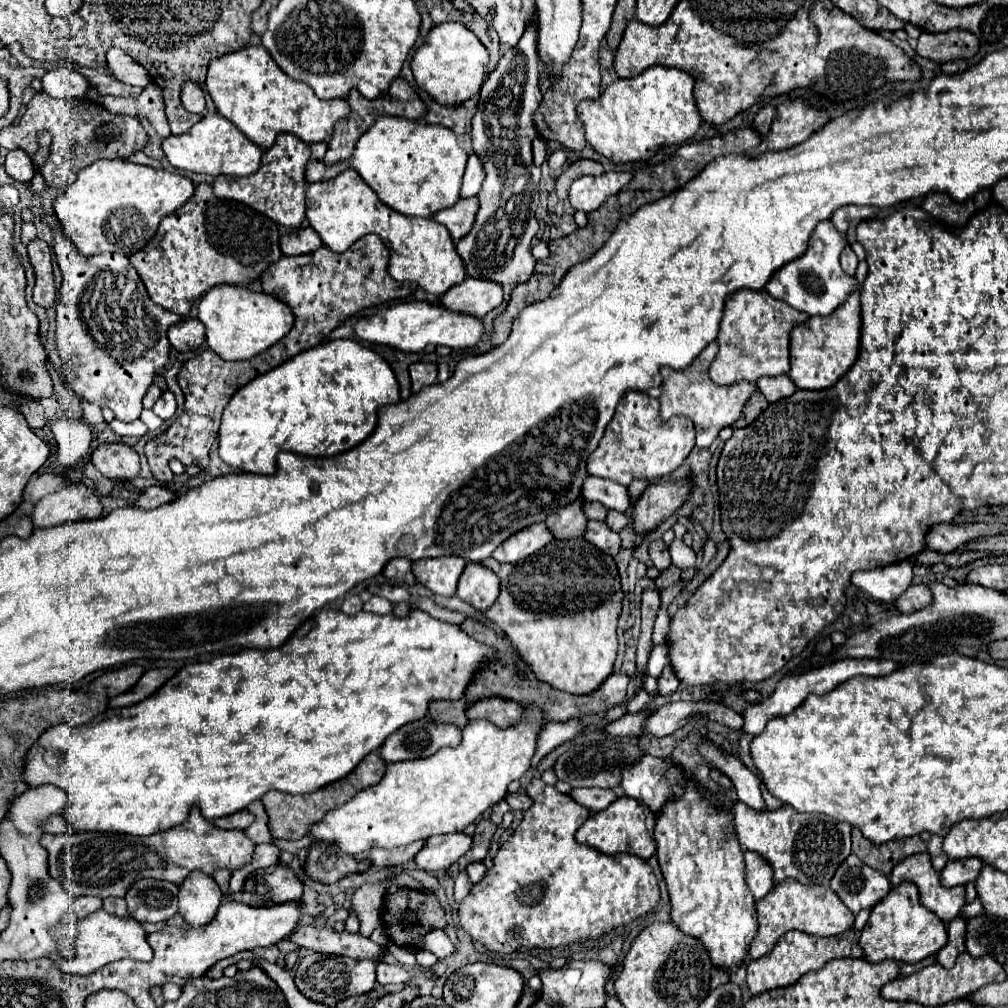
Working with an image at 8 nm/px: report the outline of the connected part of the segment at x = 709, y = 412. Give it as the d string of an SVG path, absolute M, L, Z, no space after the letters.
M712 342L704 348L704 352L684 370L672 370L664 366L662 372L662 396L660 396L660 416L662 420L668 420L672 416L688 416L696 424L696 442L700 448L708 448L716 438L718 432L726 426L732 426L740 414L748 398L756 392L756 384L750 382L738 382L730 386L714 384L708 376L708 368L716 356L718 344Z

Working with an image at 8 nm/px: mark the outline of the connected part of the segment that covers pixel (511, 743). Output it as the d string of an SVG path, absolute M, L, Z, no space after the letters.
M526 708L524 720L506 730L486 720L470 720L462 730L462 744L458 748L442 748L430 758L388 764L378 784L358 792L352 800L334 808L334 812L328 812L310 828L308 836L314 842L334 844L340 852L356 856L370 848L390 850L430 836L462 832L484 810L504 800L508 784L530 768L542 724L538 708Z

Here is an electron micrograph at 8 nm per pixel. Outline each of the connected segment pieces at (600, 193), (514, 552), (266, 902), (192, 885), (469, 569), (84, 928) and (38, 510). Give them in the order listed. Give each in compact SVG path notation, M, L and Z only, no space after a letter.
M604 172L602 176L582 176L574 180L568 200L574 210L592 212L596 210L608 196L618 194L628 182L630 172Z
M538 522L538 524L532 524L526 530L516 532L514 536L510 536L510 540L506 540L506 544L500 544L494 550L492 558L502 562L502 564L514 564L514 562L538 552L550 540L552 540L552 534L548 532L546 524Z
M274 864L266 870L254 872L244 884L244 890L234 894L236 902L254 906L254 908L270 908L286 902L302 900L302 882L294 876L294 872L282 864Z
M190 872L190 876L180 884L178 912L192 926L208 924L222 902L222 890L212 876L204 872Z
M468 562L458 580L456 596L466 604L474 606L476 610L484 612L496 602L498 590L500 590L500 580L494 572L490 572L482 564Z
M98 910L94 914L90 914L84 920L78 920L76 924L78 936L76 936L76 956L72 960L62 960L58 962L58 966L68 972L68 974L90 974L110 962L116 960L140 960L140 962L148 962L152 960L152 948L146 942L146 932L142 928L140 922L136 922L132 916L124 916L118 918L114 914L108 914L106 910Z
M68 484L34 506L32 522L36 528L48 528L76 520L94 520L100 514L102 504L94 490L84 484Z

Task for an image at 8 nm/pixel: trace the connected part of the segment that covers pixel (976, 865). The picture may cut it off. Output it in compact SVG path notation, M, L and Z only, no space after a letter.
M966 858L966 860L950 860L946 868L940 872L942 884L952 888L952 886L964 886L968 882L974 882L976 876L980 874L984 862L978 858Z

